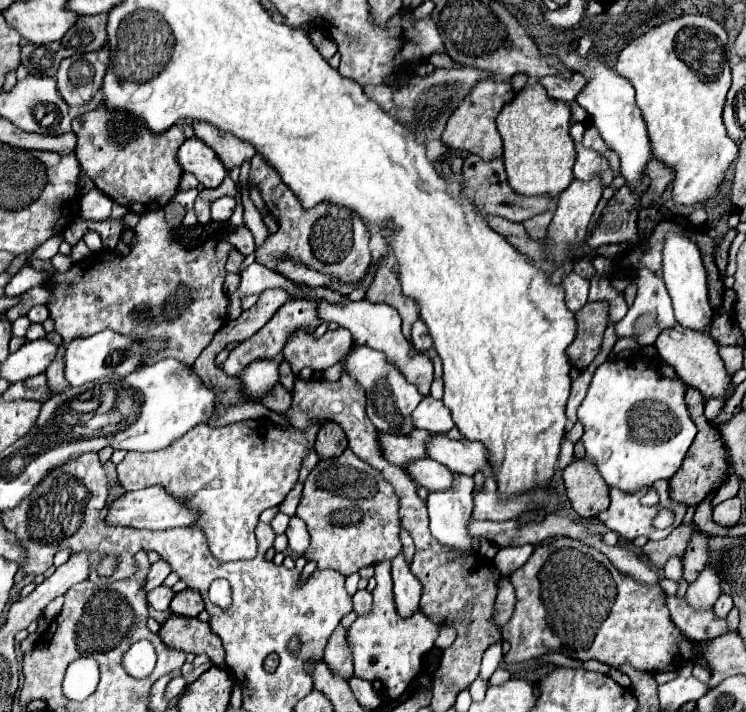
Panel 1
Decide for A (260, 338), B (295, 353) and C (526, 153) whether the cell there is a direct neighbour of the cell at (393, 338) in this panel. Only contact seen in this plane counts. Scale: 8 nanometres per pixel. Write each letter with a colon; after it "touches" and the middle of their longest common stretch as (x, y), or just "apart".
A: touches (318, 310)
B: touches (350, 332)
C: apart

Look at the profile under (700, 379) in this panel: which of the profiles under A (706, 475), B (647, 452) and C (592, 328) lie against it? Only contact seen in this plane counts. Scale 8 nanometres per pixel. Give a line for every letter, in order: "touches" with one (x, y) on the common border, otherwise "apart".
A: touches (698, 391)
B: touches (682, 380)
C: apart

